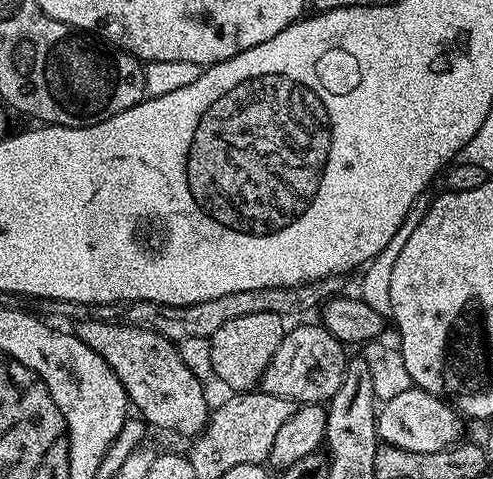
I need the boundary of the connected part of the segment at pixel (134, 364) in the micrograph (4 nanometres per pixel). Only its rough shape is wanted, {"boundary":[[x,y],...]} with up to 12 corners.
{"boundary":[[87,320],[76,336],[112,367],[148,424],[187,439],[207,386],[155,330]]}

